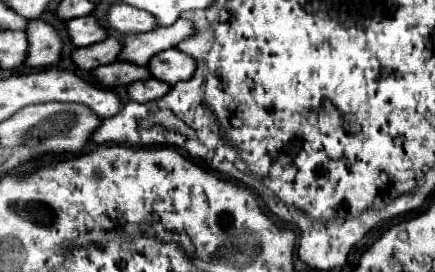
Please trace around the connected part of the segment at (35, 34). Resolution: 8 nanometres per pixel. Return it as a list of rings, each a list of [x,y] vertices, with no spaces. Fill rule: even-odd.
[[[29,21],[27,29],[27,57],[25,67],[47,67],[59,61],[59,53],[63,47],[61,33],[43,21]]]

